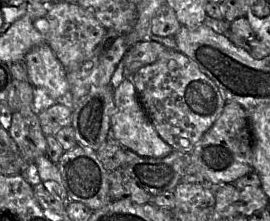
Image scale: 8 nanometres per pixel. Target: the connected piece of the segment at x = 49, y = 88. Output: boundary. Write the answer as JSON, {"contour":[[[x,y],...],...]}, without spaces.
{"contour":[[[47,43],[32,48],[25,56],[30,83],[47,91],[55,101],[67,101],[69,83],[67,71]]]}

